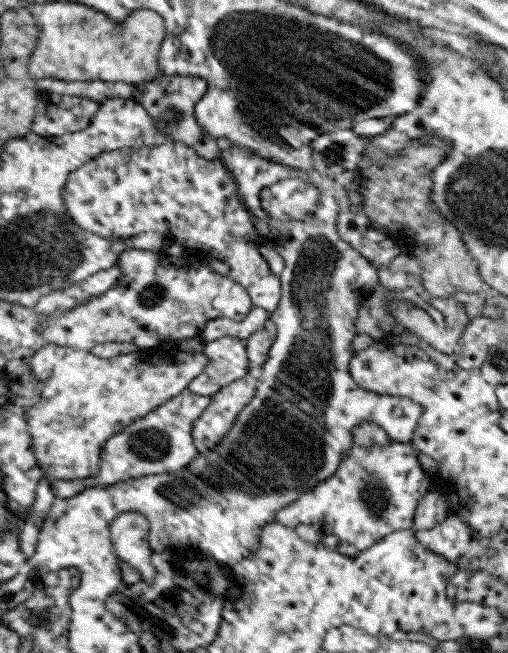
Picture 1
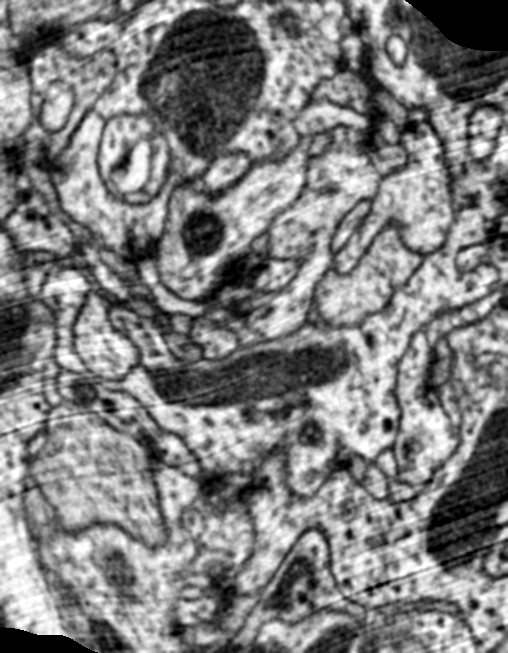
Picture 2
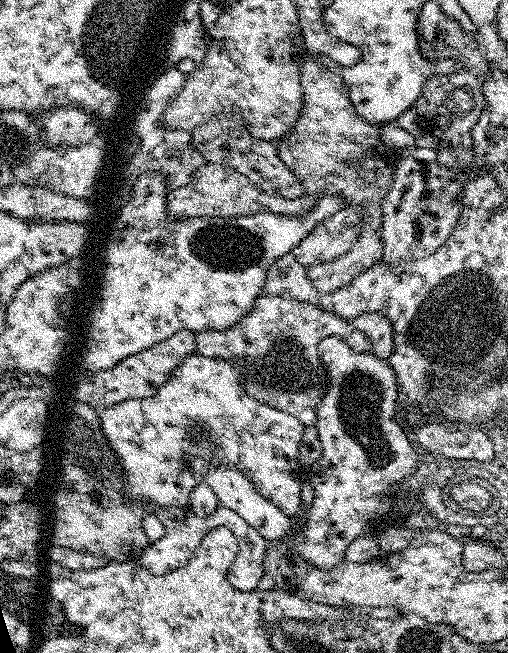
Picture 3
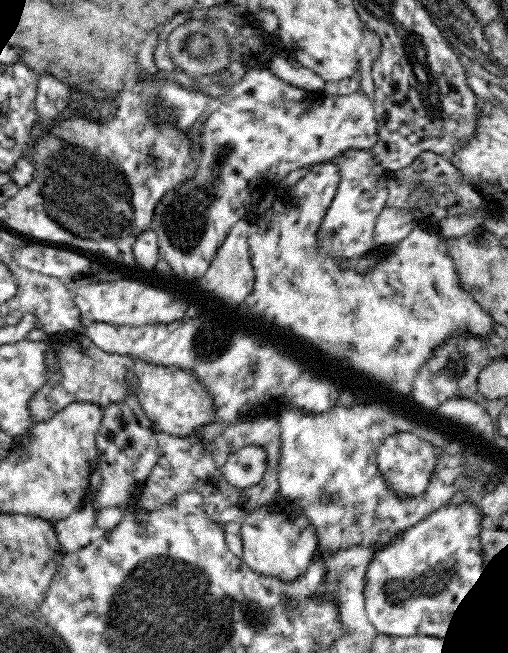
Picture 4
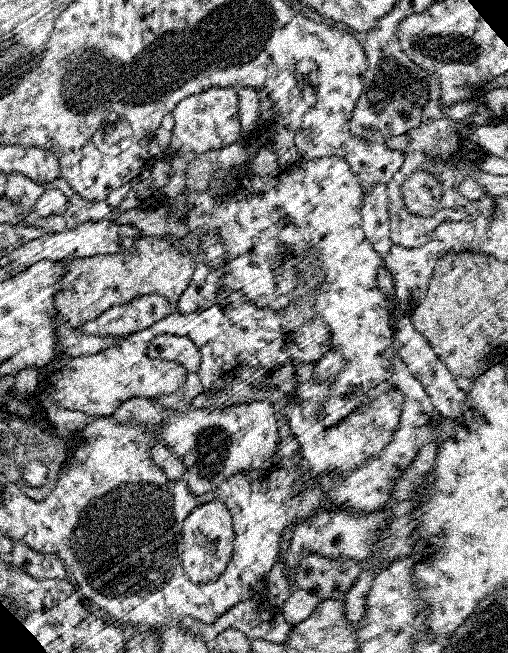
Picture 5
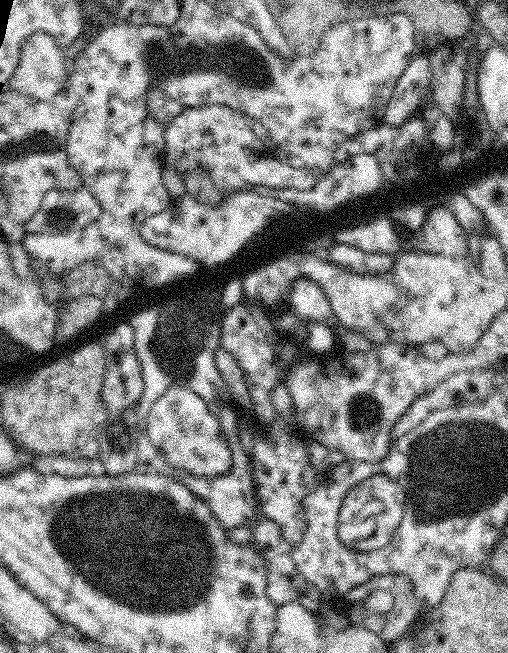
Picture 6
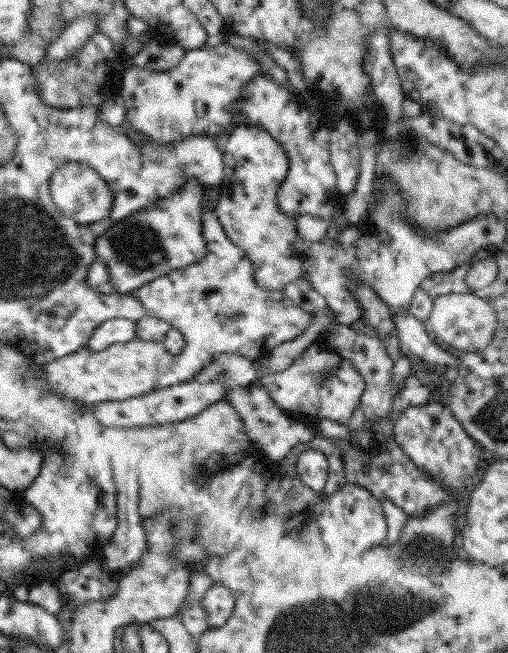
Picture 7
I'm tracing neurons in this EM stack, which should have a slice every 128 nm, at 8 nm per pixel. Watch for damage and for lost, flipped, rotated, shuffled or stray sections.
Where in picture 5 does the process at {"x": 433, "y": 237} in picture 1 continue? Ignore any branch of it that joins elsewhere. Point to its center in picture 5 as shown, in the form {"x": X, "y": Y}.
{"x": 469, "y": 314}

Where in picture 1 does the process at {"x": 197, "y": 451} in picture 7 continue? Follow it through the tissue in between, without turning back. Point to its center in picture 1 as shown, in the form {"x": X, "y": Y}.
{"x": 217, "y": 421}

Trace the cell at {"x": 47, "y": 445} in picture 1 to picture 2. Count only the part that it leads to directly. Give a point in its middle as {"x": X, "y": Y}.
{"x": 352, "y": 168}

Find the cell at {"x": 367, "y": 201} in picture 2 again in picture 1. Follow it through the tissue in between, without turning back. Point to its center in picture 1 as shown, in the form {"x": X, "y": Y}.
{"x": 227, "y": 358}

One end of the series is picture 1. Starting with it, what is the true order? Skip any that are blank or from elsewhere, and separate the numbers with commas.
1, 6, 2, 5, 7, 4, 3

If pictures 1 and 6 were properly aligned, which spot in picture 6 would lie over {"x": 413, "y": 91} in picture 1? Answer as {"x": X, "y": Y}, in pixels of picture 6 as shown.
{"x": 32, "y": 497}

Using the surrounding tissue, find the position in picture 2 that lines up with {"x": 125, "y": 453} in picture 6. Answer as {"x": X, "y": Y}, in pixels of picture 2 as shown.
{"x": 70, "y": 379}

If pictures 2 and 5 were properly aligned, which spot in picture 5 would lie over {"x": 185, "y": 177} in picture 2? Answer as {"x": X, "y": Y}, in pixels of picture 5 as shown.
{"x": 185, "y": 495}

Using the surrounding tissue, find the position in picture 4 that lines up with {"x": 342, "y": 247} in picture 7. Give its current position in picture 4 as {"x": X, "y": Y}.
{"x": 348, "y": 294}

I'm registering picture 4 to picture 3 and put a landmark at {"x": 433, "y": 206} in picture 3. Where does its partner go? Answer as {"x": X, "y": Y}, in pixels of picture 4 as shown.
{"x": 60, "y": 265}

